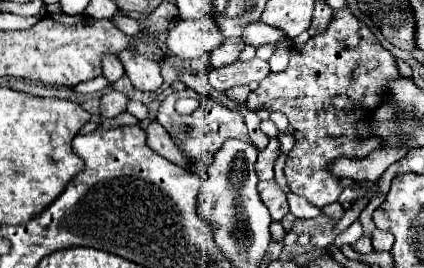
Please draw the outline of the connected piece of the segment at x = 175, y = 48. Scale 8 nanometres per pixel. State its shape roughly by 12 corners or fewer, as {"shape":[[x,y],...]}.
{"shape":[[178,20],[166,52],[194,60],[218,48],[216,22]]}

